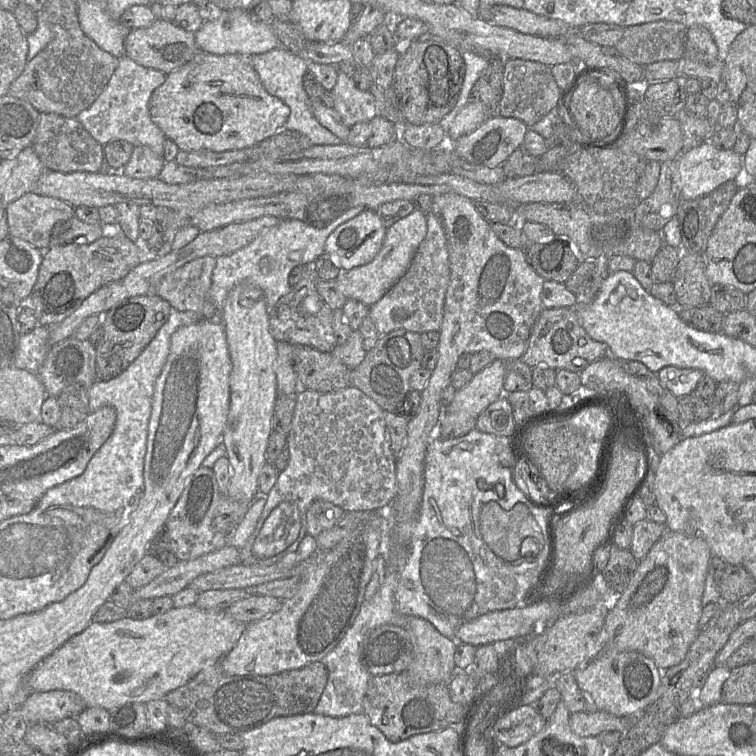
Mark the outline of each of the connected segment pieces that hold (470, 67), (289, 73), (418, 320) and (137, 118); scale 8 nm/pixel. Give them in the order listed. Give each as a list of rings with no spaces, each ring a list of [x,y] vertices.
[[[470,51],[462,52],[462,57],[465,62],[465,76],[460,91],[459,98],[455,107],[445,115],[441,121],[445,134],[447,134],[452,122],[457,114],[468,104],[470,101],[470,94],[476,81],[484,74],[489,66],[489,58]]]
[[[275,48],[265,53],[255,54],[251,56],[251,59],[265,90],[290,108],[289,117],[284,125],[285,129],[306,135],[313,145],[334,145],[344,142],[321,125],[310,109],[310,99],[303,87],[303,77],[308,70],[307,61],[284,48]]]
[[[433,212],[426,215],[427,234],[420,243],[407,272],[369,309],[379,335],[404,329],[419,334],[439,331],[450,282],[450,264],[445,230]]]
[[[122,56],[119,59],[116,70],[101,94],[88,108],[77,114],[75,118],[102,146],[112,140],[125,140],[133,144],[134,147],[147,146],[158,155],[163,156],[163,146],[166,137],[160,128],[152,122],[149,114],[148,102],[152,92],[164,83],[166,76],[165,73],[159,70],[144,67],[129,57]]]

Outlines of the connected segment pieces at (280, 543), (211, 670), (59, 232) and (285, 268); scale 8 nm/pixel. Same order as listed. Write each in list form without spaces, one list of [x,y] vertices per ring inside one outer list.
[[[349,386],[342,390],[330,393],[321,393],[313,390],[299,389],[297,393],[297,401],[294,409],[290,432],[287,436],[286,449],[289,451],[290,457],[287,468],[279,473],[276,483],[266,496],[266,504],[263,512],[257,522],[253,534],[250,536],[241,551],[241,565],[245,566],[270,566],[277,563],[286,554],[297,549],[301,540],[307,533],[306,513],[310,505],[315,500],[325,500],[341,507],[345,512],[353,511],[371,511],[383,508],[389,508],[394,501],[397,493],[396,479],[396,461],[397,458],[391,449],[389,433],[387,431],[385,415],[383,409],[379,407],[372,399],[365,395],[358,388]]]
[[[322,661],[277,674],[227,675],[220,662],[204,668],[186,684],[168,693],[165,699],[180,708],[188,722],[213,734],[242,733],[258,727],[274,717],[305,714],[314,711],[328,679]]]
[[[75,215],[67,220],[59,221],[52,229],[50,246],[69,243],[91,243],[108,232],[103,225],[87,224]]]
[[[364,206],[351,208],[338,216],[328,226],[316,228],[297,219],[281,219],[280,222],[263,229],[260,234],[247,246],[229,255],[217,257],[212,274],[212,284],[209,299],[217,310],[217,319],[222,322],[222,310],[228,293],[238,284],[248,282],[259,287],[266,300],[269,310],[292,287],[289,285],[291,271],[299,265],[313,265],[325,253],[325,242],[329,235],[341,224],[357,216],[365,209]]]

